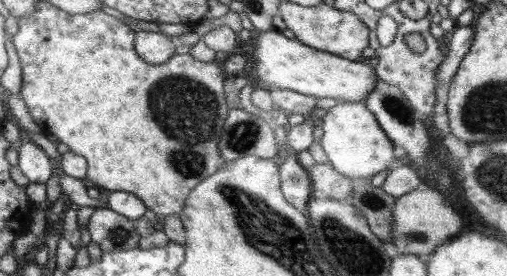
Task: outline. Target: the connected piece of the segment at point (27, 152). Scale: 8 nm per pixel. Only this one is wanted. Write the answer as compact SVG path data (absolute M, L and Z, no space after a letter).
M24 137L18 152L18 171L29 178L30 183L45 184L54 172L53 162L41 146Z

